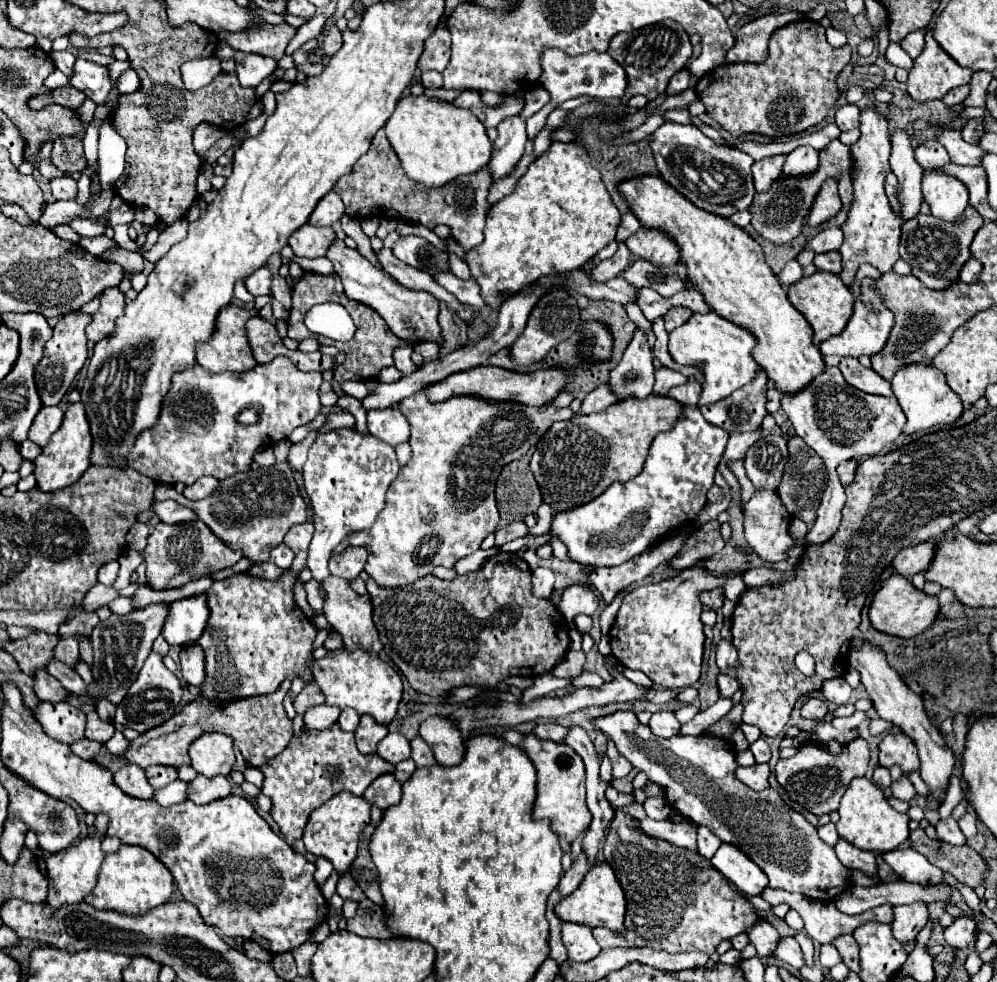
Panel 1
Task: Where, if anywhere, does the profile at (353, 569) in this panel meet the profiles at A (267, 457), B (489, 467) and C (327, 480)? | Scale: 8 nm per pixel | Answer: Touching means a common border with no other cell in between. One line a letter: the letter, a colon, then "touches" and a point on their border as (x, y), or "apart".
A: apart
B: touches (365, 548)
C: touches (328, 567)

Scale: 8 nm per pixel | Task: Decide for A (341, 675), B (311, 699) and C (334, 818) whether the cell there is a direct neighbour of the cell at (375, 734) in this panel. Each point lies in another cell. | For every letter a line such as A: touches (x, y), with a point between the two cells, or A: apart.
A: touches (374, 719)
B: apart
C: apart

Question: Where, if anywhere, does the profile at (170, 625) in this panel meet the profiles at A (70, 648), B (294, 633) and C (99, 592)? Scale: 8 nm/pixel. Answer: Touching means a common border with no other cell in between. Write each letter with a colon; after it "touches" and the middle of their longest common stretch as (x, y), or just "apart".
A: apart
B: touches (208, 618)
C: apart

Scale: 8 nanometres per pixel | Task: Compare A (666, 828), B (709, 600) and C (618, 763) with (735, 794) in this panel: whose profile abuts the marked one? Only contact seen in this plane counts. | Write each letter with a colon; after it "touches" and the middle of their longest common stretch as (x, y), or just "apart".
A: touches (690, 820)
B: apart
C: touches (621, 753)

